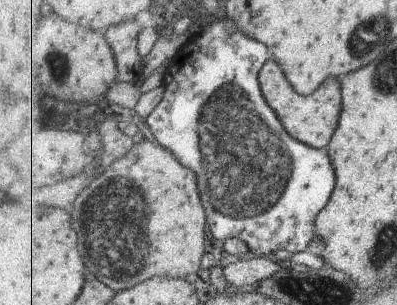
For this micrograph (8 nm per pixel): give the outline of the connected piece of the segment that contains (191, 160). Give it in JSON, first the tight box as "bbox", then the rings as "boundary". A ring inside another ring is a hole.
{"bbox":[144,17,336,256],"boundary":[[[231,17],[209,22],[204,27],[204,31],[192,36],[191,40],[175,55],[174,59],[168,66],[164,77],[164,85],[167,92],[164,101],[156,108],[156,111],[148,119],[144,119],[151,127],[155,140],[170,150],[181,162],[190,169],[193,169],[199,177],[199,186],[206,211],[209,215],[209,227],[216,239],[226,241],[226,239],[234,239],[237,237],[244,241],[249,249],[256,256],[271,256],[278,253],[280,249],[298,252],[305,252],[310,243],[314,241],[317,233],[317,219],[322,209],[330,203],[332,193],[336,189],[336,167],[328,155],[329,148],[316,149],[310,144],[304,143],[296,136],[293,136],[269,102],[265,91],[261,86],[261,71],[265,69],[265,65],[272,59],[270,49],[260,43],[259,39],[247,34],[239,23]]]}

